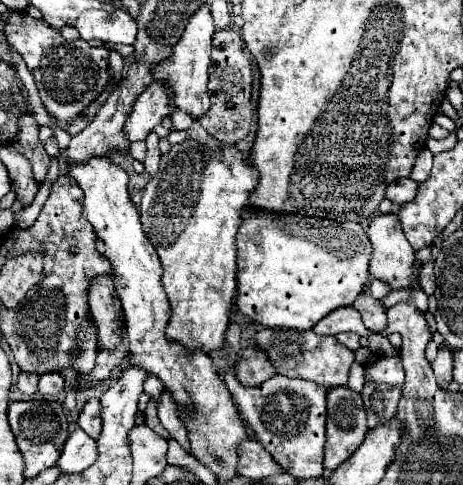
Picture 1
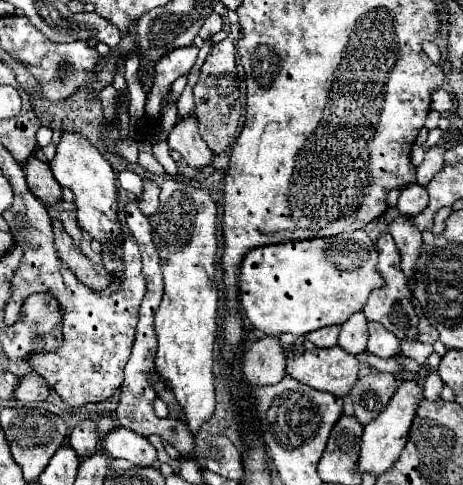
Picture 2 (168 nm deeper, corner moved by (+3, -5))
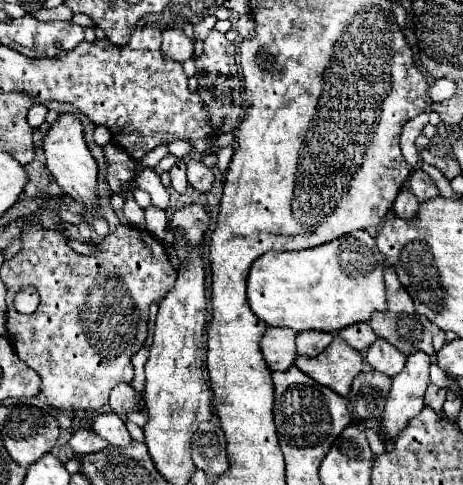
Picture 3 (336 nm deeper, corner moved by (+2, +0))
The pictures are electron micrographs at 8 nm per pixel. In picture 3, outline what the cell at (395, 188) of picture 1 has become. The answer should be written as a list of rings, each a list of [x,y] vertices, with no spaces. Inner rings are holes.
[[[415,169],[409,177],[409,189],[415,193],[415,197],[419,201],[425,201],[425,199],[431,199],[435,195],[439,195],[439,189],[435,185],[435,181],[423,171],[423,169]]]

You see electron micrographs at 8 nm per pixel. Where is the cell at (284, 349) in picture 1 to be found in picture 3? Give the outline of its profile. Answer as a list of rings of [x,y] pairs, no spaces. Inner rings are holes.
[[[335,335],[323,353],[313,359],[297,357],[295,365],[317,383],[345,397],[351,389],[353,379],[363,367],[363,357],[361,353],[355,353],[355,349],[351,349],[339,335]]]

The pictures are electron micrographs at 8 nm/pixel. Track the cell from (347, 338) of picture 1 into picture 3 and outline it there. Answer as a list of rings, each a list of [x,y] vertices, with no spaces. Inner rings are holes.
[[[359,323],[359,325],[351,325],[347,329],[341,329],[339,337],[345,339],[359,353],[365,353],[369,349],[369,345],[377,339],[373,329],[367,323]]]

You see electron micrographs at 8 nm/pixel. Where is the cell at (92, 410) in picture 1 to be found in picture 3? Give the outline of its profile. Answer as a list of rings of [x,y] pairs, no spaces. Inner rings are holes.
[[[79,429],[73,433],[73,437],[69,439],[71,449],[77,455],[87,455],[87,453],[97,453],[101,449],[107,447],[107,441],[103,437],[99,437],[95,431],[91,429]]]

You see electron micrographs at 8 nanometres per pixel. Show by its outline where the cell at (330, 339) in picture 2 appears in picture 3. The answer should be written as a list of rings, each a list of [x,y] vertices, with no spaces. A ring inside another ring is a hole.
[[[301,331],[301,333],[297,333],[297,355],[317,357],[331,341],[333,341],[331,333]]]

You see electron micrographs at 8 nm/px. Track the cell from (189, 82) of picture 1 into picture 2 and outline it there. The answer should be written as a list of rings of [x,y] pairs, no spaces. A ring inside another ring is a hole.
[[[190,112],[174,126],[174,130],[168,136],[168,144],[172,150],[178,150],[190,166],[204,168],[210,164],[212,150],[206,146],[206,142],[200,136],[198,118],[194,112]]]

